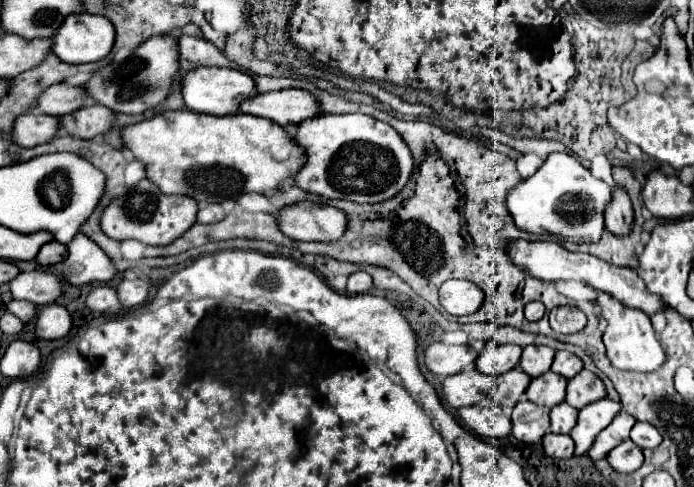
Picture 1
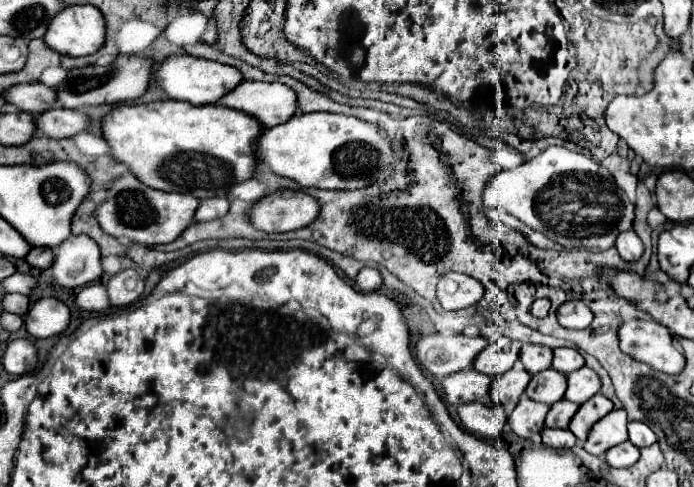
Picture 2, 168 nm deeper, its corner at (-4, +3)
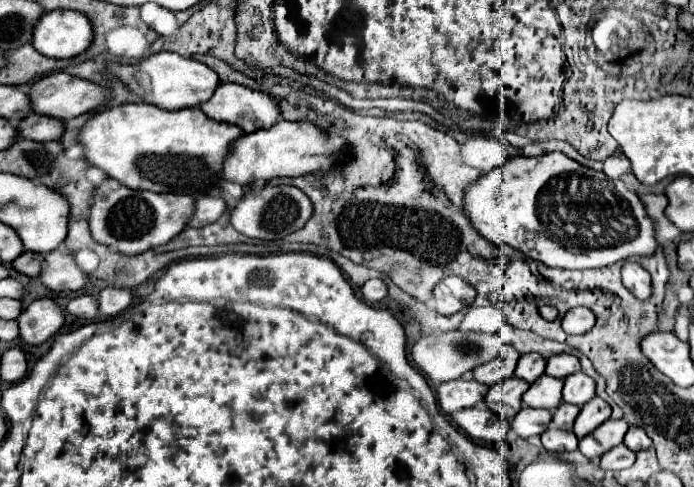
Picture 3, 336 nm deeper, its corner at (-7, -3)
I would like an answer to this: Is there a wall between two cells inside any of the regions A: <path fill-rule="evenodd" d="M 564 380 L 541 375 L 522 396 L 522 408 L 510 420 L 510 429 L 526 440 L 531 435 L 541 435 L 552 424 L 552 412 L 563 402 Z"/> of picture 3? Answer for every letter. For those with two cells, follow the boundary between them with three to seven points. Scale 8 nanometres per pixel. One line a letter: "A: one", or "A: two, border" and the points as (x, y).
A: two, border (523, 405), (547, 408), (552, 411)

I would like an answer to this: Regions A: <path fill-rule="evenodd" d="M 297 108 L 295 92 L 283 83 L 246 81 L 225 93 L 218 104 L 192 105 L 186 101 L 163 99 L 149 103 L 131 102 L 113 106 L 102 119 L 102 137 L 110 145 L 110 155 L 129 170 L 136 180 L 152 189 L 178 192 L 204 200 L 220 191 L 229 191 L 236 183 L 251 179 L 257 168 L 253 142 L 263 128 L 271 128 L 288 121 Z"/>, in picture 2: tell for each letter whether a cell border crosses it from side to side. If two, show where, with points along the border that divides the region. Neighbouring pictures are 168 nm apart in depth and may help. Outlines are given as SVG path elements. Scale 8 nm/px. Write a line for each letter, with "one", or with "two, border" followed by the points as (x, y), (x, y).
A: two, border (218, 104), (251, 116), (262, 128)

